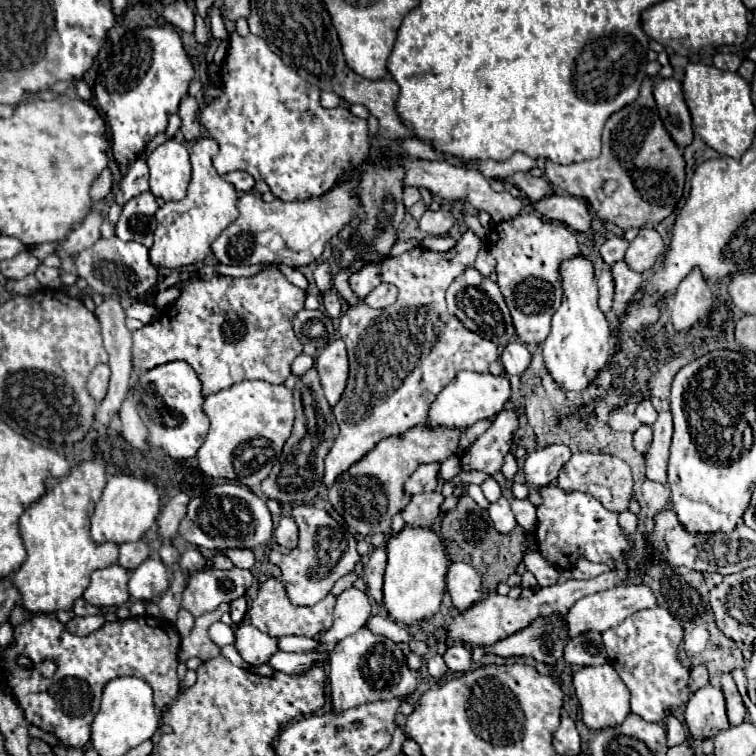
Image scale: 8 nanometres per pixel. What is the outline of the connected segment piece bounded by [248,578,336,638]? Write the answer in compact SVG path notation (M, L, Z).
M270 578L268 582L264 582L258 588L258 596L252 600L252 608L250 608L250 620L256 628L260 628L264 634L270 636L306 636L306 638L314 638L320 630L328 630L332 626L332 612L334 612L334 602L336 598L332 594L328 594L324 600L320 600L316 606L304 608L304 606L296 606L288 600L284 586L276 580Z

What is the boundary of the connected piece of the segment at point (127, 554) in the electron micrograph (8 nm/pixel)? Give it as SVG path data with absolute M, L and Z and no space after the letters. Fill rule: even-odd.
M138 540L138 542L128 542L120 546L120 556L118 556L118 564L122 568L126 568L128 572L136 570L136 566L140 566L146 558L148 558L150 550L146 546L146 542Z

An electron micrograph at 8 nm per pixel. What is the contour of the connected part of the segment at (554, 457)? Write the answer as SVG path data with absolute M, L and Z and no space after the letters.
M558 444L528 454L522 466L526 482L534 488L548 486L552 480L556 480L560 468L570 460L570 456L570 450Z

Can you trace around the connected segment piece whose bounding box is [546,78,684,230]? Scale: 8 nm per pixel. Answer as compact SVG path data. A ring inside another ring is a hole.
M650 78L644 80L640 96L632 104L608 118L602 132L602 154L598 158L568 166L546 160L546 176L556 190L586 200L600 220L610 220L622 230L656 224L670 216L682 198L684 158L660 122ZM608 178L618 180L618 190L612 196L606 196L600 188Z

